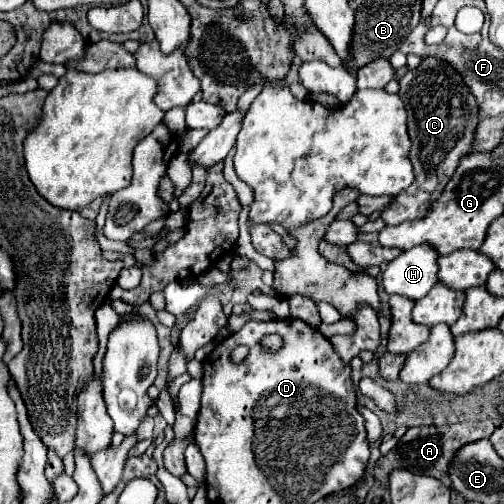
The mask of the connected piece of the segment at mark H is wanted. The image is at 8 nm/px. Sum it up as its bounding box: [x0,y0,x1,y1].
[382,248,438,300]

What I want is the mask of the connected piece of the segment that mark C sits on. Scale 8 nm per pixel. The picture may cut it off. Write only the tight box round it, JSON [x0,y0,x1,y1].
[380,58,478,226]

